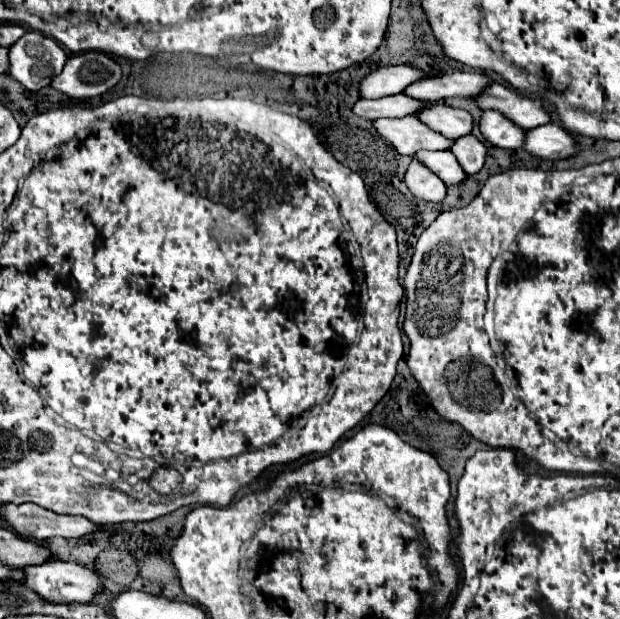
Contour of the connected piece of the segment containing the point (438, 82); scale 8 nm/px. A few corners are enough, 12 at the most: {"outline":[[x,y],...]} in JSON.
{"outline":[[454,71],[422,77],[404,89],[418,101],[474,99],[492,79]]}

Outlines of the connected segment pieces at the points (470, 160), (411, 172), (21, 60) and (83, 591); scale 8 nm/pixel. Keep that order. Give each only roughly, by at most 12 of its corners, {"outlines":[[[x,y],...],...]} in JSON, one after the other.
{"outlines":[[[474,135],[454,139],[448,149],[470,175],[484,165],[486,145]],[[410,163],[404,175],[410,193],[440,203],[446,185],[430,169]],[[28,31],[8,49],[8,75],[26,89],[48,87],[66,53]],[[60,559],[26,565],[22,585],[48,603],[90,603],[94,571]]]}

